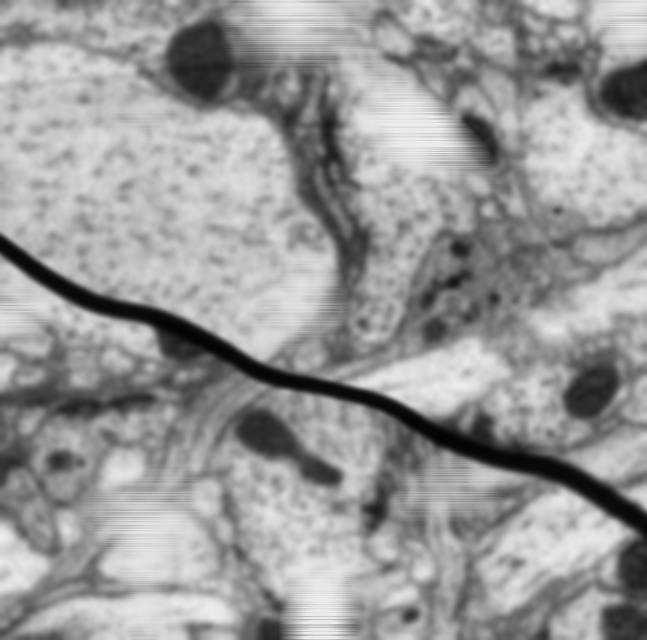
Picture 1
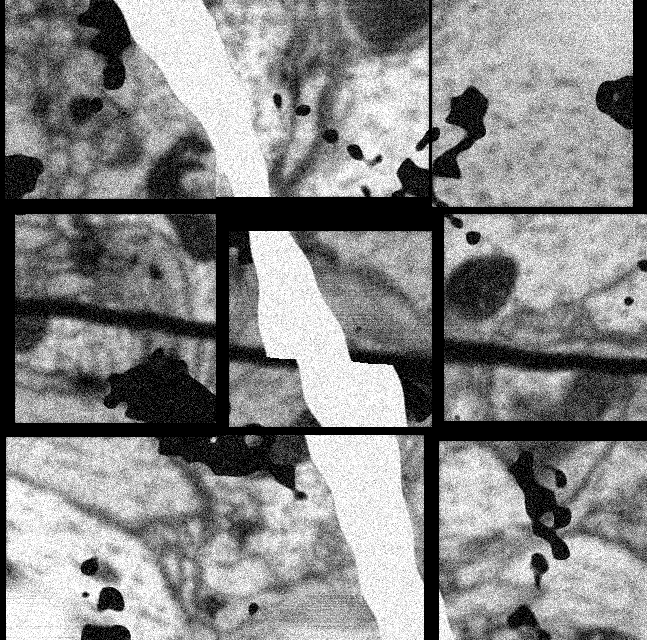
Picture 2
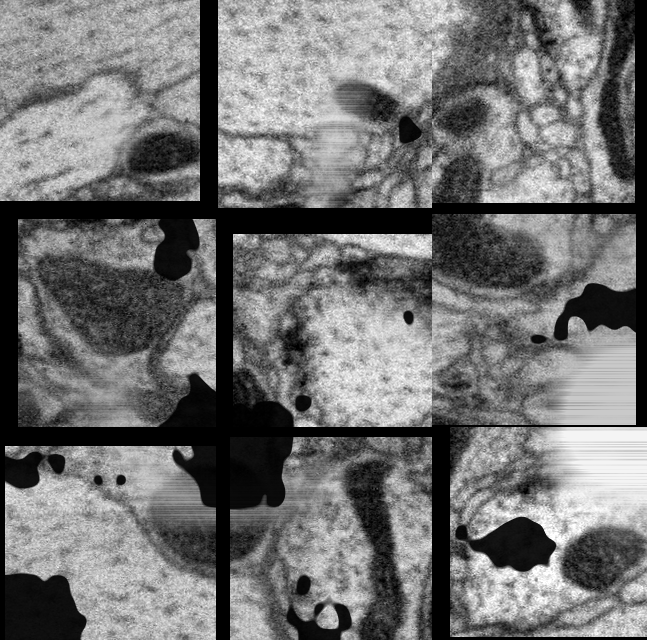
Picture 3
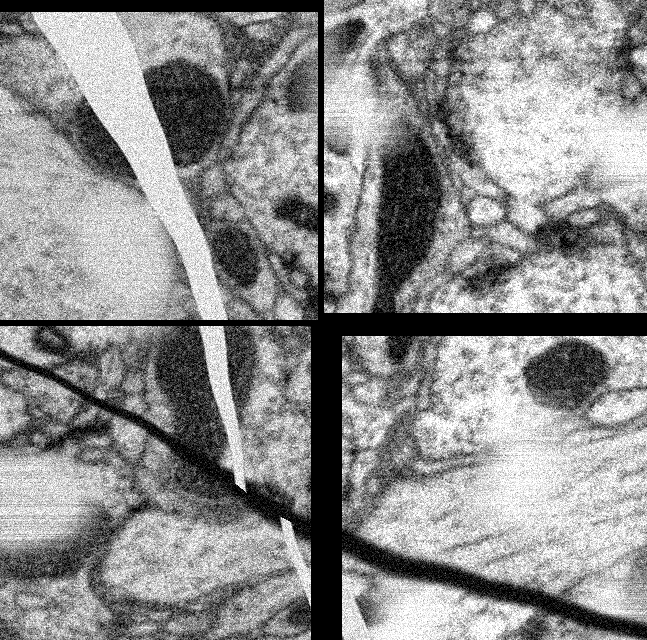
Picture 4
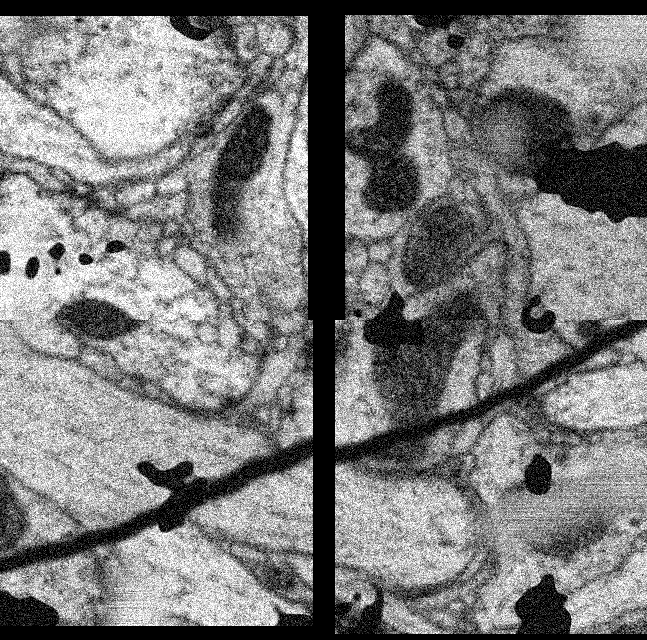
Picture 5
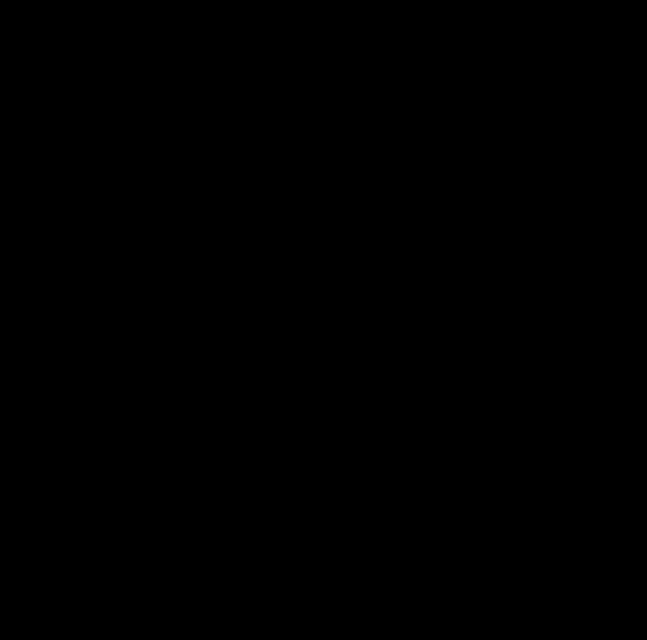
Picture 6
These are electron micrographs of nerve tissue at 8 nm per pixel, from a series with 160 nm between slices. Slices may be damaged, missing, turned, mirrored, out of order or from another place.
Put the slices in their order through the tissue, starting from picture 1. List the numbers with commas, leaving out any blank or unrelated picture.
1, 2, 3, 4, 5

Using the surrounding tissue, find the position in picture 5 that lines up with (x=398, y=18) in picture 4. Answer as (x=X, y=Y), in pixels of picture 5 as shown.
(x=266, y=22)

